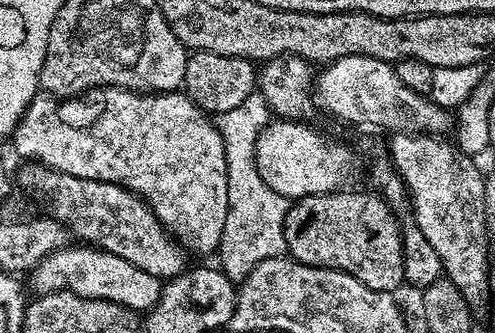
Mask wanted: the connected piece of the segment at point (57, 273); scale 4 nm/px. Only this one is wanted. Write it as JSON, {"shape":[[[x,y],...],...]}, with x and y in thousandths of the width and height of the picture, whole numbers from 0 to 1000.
{"shape":[[[149,730],[131,748],[99,760],[75,802],[61,811],[57,841],[71,868],[67,877],[77,886],[135,868],[154,886],[238,907],[279,940],[297,937],[321,904],[329,859],[325,835],[285,811],[271,790],[214,751],[176,742],[166,730]]]}

